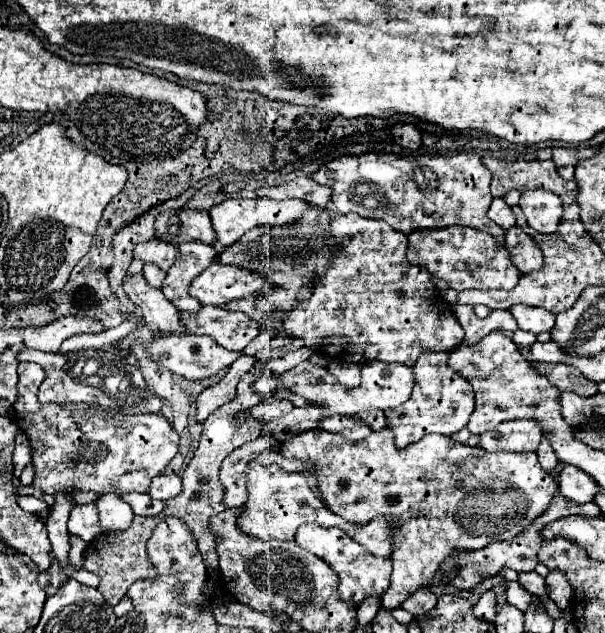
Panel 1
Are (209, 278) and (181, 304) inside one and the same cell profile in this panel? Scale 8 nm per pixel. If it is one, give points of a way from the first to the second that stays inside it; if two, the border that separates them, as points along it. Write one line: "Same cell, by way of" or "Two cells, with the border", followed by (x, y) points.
Two cells, with the border (203, 306), (197, 299), (194, 299), (194, 297), (190, 295), (189, 288), (191, 282), (208, 265), (210, 265), (211, 260), (218, 255)

